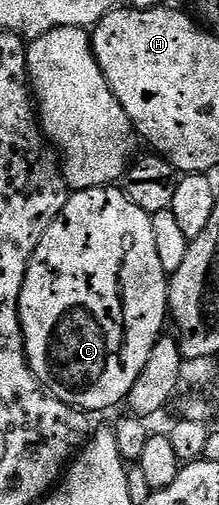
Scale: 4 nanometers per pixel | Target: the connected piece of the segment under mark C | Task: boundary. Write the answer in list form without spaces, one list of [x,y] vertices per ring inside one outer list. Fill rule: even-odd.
[[[117,185],[72,192],[67,205],[63,205],[63,213],[59,213],[59,217],[55,217],[55,221],[51,221],[47,233],[43,233],[43,241],[39,241],[39,245],[27,265],[23,289],[19,293],[19,317],[25,342],[25,356],[29,362],[29,368],[35,373],[41,386],[59,401],[86,413],[109,411],[112,407],[119,406],[120,403],[122,406],[123,401],[128,400],[131,385],[135,385],[139,373],[143,373],[143,365],[147,365],[147,357],[151,357],[151,349],[155,349],[157,342],[162,339],[164,331],[161,330],[164,329],[165,323],[167,327],[169,281],[170,276],[166,275],[163,265],[159,261],[159,252],[155,249],[153,216],[147,214],[143,209],[139,209],[139,205],[135,205],[135,201],[128,199],[124,190]]]

